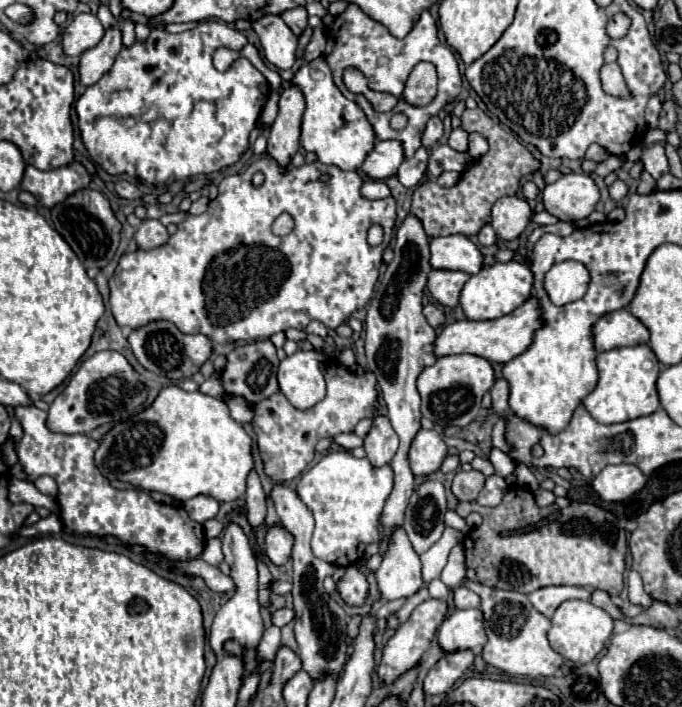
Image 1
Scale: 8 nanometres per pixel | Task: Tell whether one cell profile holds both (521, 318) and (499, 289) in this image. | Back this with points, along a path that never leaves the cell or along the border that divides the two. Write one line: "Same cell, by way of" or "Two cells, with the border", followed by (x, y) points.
Two cells, with the border (467, 319), (485, 321), (501, 318), (501, 316), (506, 316), (519, 308), (521, 304), (524, 304), (533, 296)

